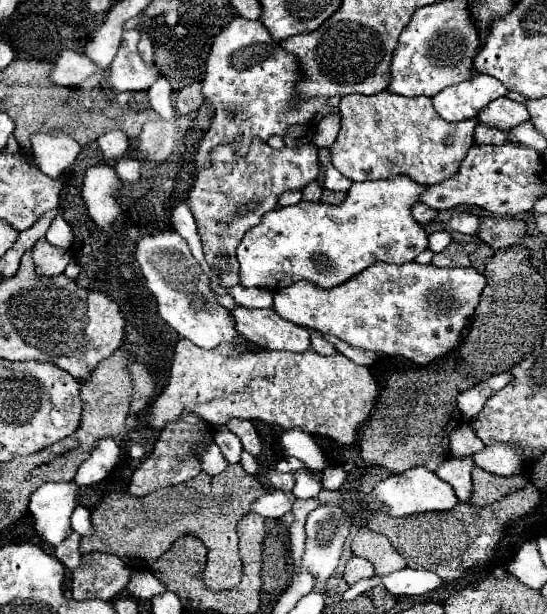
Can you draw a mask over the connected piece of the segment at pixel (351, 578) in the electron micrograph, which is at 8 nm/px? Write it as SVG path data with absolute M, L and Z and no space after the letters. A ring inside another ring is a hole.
M350 558L346 562L346 568L344 568L344 574L342 578L346 580L346 584L356 584L358 580L364 580L364 578L372 578L374 576L374 568L368 560L362 560L362 558Z

